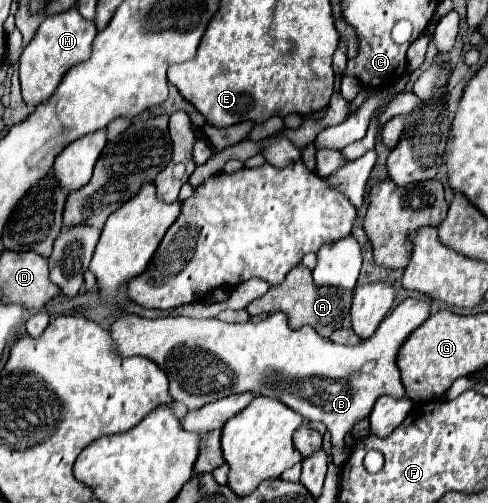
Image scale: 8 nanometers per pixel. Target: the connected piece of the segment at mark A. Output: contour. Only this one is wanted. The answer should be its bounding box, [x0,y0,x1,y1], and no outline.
[246,265,352,337]

